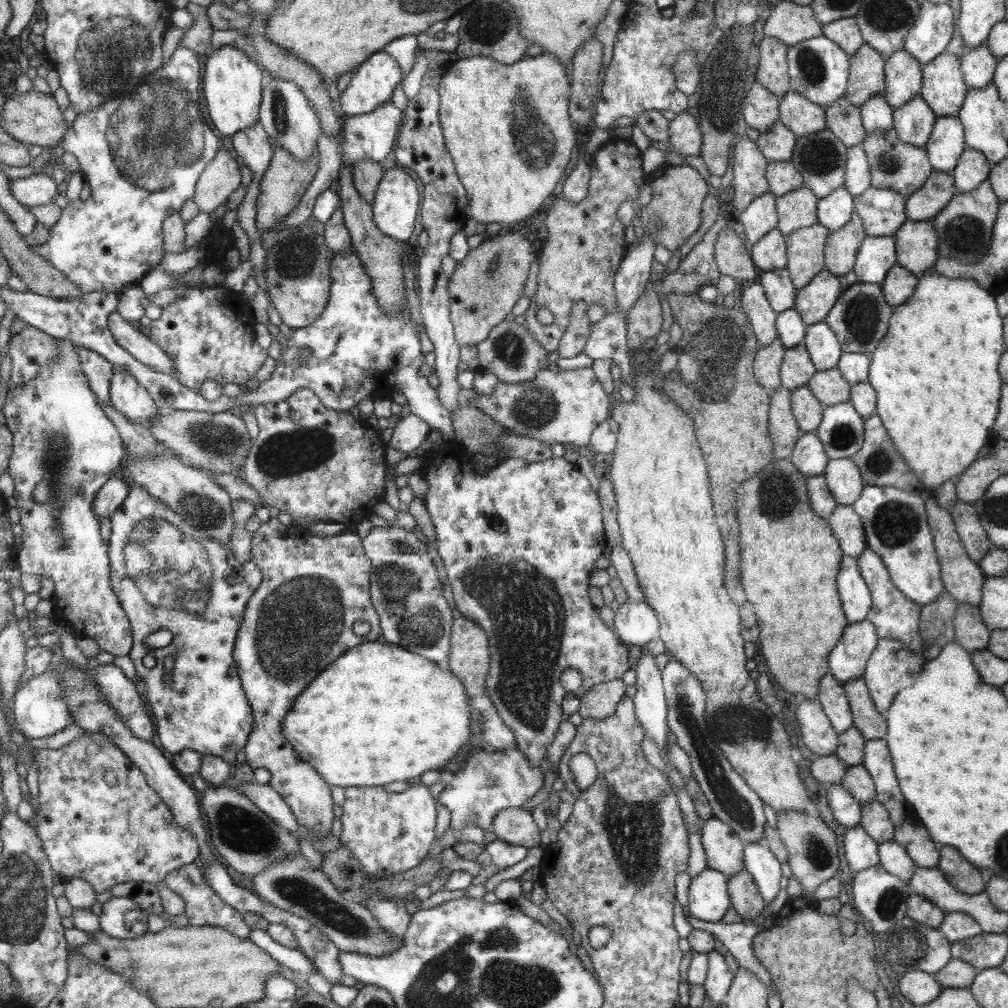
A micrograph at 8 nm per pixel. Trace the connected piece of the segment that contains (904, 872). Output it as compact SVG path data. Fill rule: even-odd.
M895 840L879 845L879 864L904 882L910 884L914 876L914 862L907 849Z

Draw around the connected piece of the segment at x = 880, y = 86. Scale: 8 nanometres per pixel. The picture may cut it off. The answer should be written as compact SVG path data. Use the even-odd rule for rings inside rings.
M864 44L858 53L850 56L851 72L845 98L861 107L865 102L886 91L886 58L874 47Z

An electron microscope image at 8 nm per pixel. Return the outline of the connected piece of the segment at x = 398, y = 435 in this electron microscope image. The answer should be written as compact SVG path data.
M410 414L410 416L400 419L394 428L389 446L394 450L408 454L408 457L410 457L410 454L412 455L412 452L416 452L426 440L430 430L424 419Z

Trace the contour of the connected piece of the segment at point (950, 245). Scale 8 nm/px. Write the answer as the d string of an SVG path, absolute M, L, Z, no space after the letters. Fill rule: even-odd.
M989 180L972 192L957 192L932 221L939 237L939 258L954 258L966 264L980 262L991 248L1001 203Z

